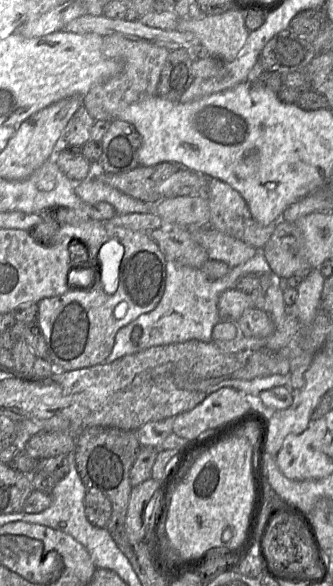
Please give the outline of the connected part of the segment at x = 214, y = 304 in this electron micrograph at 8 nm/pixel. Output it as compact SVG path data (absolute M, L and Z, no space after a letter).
M258 252L244 264L230 268L229 272L219 279L208 277L200 269L166 259L166 286L162 299L154 310L140 315L137 319L118 330L112 352L105 363L111 363L126 355L138 353L155 346L181 343L189 340L212 341L213 328L222 320L218 309L220 295L226 290L236 288L239 280L248 274L270 274L275 278L280 278L273 273L262 252Z

